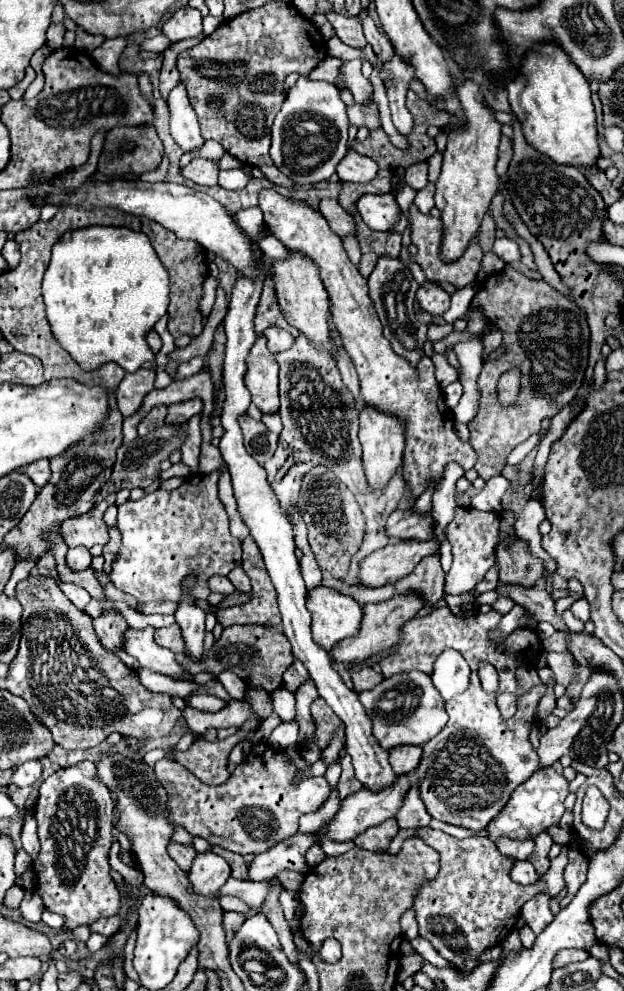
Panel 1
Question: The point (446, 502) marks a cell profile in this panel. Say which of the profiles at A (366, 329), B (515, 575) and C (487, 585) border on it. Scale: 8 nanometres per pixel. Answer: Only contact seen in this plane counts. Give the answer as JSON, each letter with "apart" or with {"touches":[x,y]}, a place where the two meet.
{"A":{"touches":[446,465]},"B":"apart","C":"apart"}

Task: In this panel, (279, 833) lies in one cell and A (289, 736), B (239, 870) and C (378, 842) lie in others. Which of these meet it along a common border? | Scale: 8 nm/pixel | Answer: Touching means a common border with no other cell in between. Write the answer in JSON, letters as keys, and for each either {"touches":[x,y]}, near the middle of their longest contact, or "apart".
{"A":{"touches":[273,747]},"B":{"touches":[228,850]},"C":"apart"}

